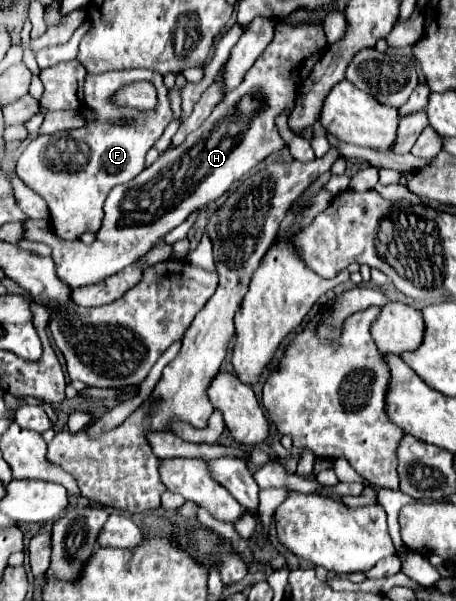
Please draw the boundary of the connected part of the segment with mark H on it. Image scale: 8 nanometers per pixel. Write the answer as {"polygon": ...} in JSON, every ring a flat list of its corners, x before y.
{"polygon":[[280,21,272,43,248,69,242,83,224,95,196,131,192,131,182,145,162,153,156,163,144,169,144,173,112,189,104,205,106,215,102,227,92,245,84,245,82,241,62,241,48,227,48,221,36,219,24,223,26,239,38,239,52,247,56,275,70,289,94,285,132,265,168,231,184,223,190,213,214,203,234,181,244,177,268,155,288,145,280,137,274,121,282,113,292,113,298,99,298,87,308,79,314,63,324,55,326,47,326,33,320,21,302,21,298,25]]}

